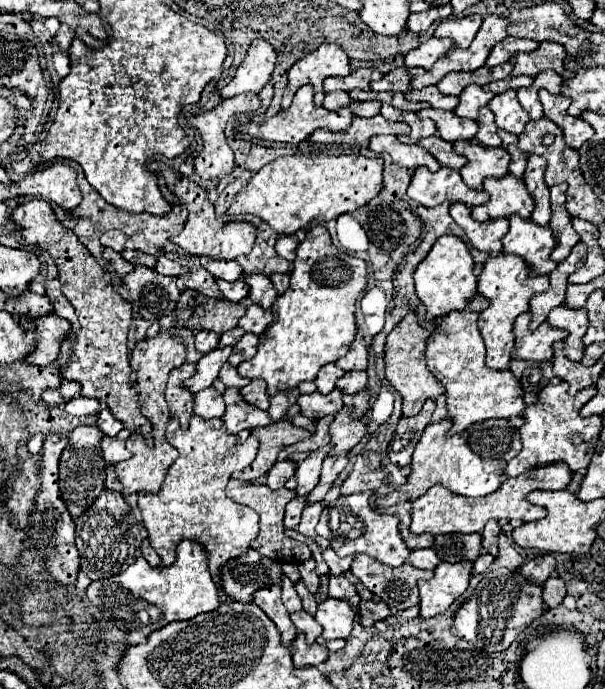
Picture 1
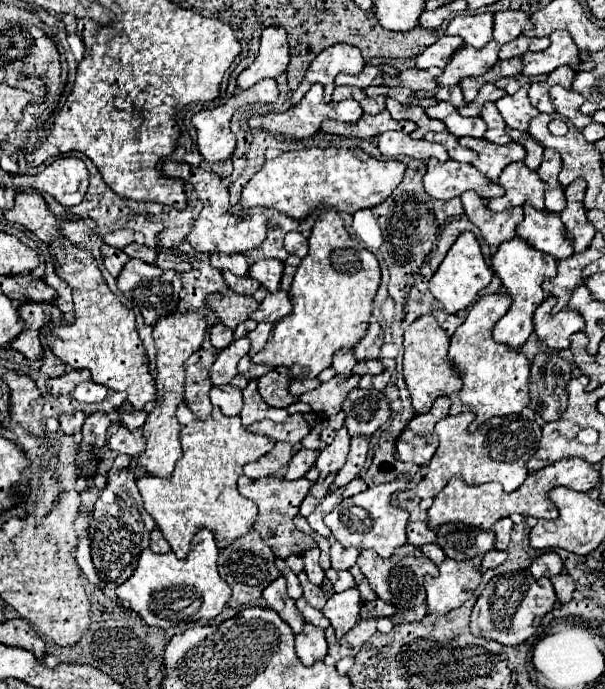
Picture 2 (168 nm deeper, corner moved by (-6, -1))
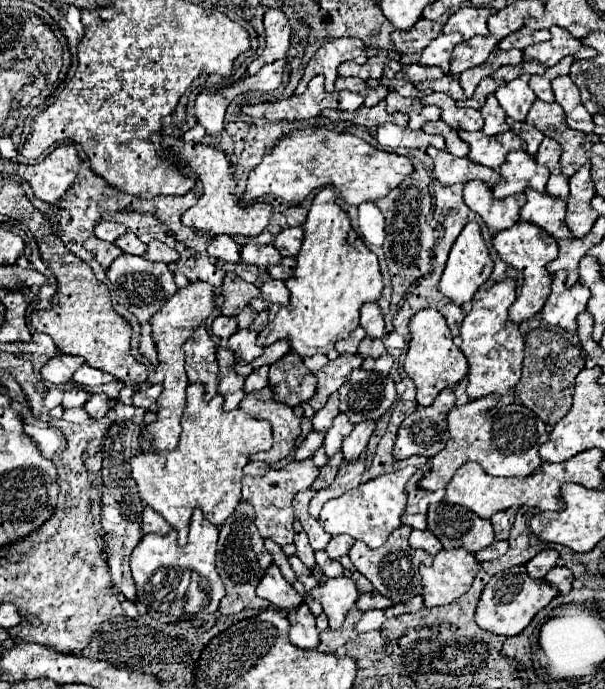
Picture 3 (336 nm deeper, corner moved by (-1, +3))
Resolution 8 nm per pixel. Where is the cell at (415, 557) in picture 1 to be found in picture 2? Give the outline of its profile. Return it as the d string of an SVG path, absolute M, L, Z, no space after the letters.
M425 544L425 546L421 546L421 552L423 552L433 564L437 564L437 566L445 560L445 554L443 554L443 550L441 550L437 544Z

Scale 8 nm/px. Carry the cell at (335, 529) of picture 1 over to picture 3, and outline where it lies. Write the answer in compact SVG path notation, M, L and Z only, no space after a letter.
M406 466L394 474L384 474L360 484L354 490L344 492L324 504L320 512L320 522L330 534L348 534L354 540L366 542L370 548L378 548L386 542L392 530L400 526L400 514L406 508L406 484L416 472L416 466Z

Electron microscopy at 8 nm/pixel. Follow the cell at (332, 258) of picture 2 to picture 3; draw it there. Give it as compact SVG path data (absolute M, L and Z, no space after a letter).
M324 188L316 194L308 218L304 222L304 244L300 254L296 256L296 270L294 276L286 282L290 290L288 306L270 308L270 322L258 336L260 346L270 346L282 338L290 338L290 350L304 356L326 354L334 348L334 344L346 336L360 324L360 306L364 302L376 302L382 292L382 276L378 268L378 258L374 252L368 250L364 240L352 230L348 214L336 204L336 192L332 188Z

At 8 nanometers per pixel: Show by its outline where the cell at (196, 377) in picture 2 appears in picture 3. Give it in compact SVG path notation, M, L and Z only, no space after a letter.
M198 326L198 330L194 330L194 334L186 340L184 354L188 380L192 384L202 382L206 386L206 400L212 400L218 394L218 362L216 344L204 326Z

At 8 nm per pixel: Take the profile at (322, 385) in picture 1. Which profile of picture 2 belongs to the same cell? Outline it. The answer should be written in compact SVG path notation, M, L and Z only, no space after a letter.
M339 350L339 352L335 354L335 358L333 358L331 368L335 370L337 376L349 378L355 364L357 364L357 362L355 362L355 356L353 356L353 350Z

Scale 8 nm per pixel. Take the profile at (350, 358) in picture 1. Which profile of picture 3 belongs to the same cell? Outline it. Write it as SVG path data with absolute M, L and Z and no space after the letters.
M366 302L360 308L360 324L366 330L366 336L370 338L382 338L384 336L384 314L378 306L378 302Z

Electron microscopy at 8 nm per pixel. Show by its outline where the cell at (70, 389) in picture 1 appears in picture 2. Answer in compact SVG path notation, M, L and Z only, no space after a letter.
M71 370L59 378L52 378L47 381L47 387L52 389L60 389L59 395L67 395L72 392L79 382L85 382L89 380L91 374L89 370Z

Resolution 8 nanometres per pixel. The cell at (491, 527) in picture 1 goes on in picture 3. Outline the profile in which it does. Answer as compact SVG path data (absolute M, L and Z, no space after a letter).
M510 508L510 510L502 510L498 514L494 514L490 520L494 524L494 532L496 532L496 540L506 540L508 534L510 534L510 528L514 524L514 514L516 510Z

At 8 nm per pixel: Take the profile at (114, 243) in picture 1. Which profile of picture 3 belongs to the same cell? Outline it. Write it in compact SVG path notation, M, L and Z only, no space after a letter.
M98 222L94 226L94 236L106 242L114 242L116 238L120 238L126 232L126 226L114 224L114 222Z

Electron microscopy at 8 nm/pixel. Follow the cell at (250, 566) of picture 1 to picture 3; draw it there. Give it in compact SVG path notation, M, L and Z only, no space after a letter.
M240 502L236 506L234 514L230 514L230 518L222 524L220 540L218 540L216 570L226 586L226 596L222 598L220 608L218 608L220 614L230 616L230 614L238 614L248 608L266 610L270 606L270 602L256 596L256 586L262 580L262 576L270 564L272 564L272 556L266 552L264 540L254 524L254 506L250 506L248 502Z

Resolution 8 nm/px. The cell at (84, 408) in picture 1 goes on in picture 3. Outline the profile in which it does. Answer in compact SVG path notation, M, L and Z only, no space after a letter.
M84 364L84 366L80 366L80 370L74 374L72 380L74 380L76 384L80 384L80 386L98 386L98 384L102 384L102 372L100 372L98 368L92 368L92 366Z

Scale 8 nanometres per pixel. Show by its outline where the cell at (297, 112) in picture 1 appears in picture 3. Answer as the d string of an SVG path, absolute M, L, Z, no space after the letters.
M314 76L302 96L290 96L278 102L264 102L256 106L244 106L244 114L248 116L262 116L268 120L308 120L318 116L324 108L336 108L336 110L348 110L354 112L362 106L364 98L356 92L342 90L342 92L326 92L324 90L324 78Z

